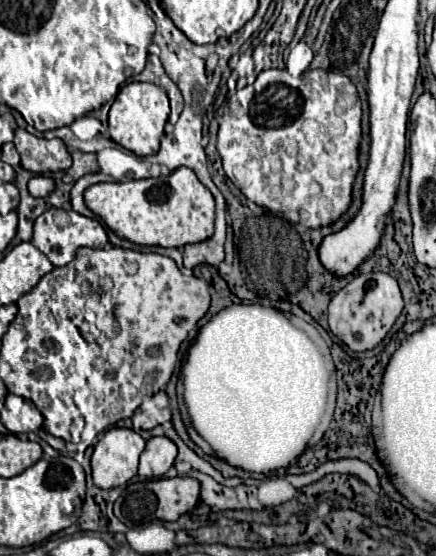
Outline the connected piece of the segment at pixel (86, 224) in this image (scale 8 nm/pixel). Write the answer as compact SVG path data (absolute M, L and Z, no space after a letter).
M48 208L44 214L40 214L34 222L34 238L32 244L48 256L48 260L54 266L66 266L70 260L74 260L76 250L82 246L88 248L106 248L108 236L102 224L94 218L86 218L74 210L62 210L62 208Z

